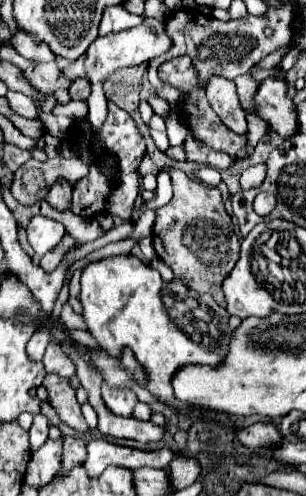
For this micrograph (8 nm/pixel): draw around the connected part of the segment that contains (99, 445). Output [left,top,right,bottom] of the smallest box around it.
[85,440,175,478]

